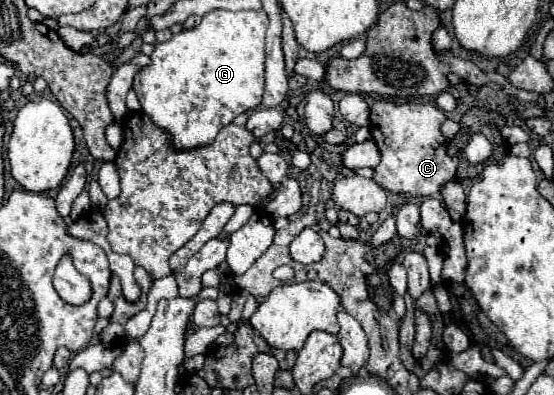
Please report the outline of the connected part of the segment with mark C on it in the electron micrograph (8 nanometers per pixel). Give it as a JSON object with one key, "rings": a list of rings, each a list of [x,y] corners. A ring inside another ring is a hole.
{"rings":[[[376,101],[370,107],[370,133],[372,133],[374,143],[380,149],[382,161],[376,167],[374,181],[380,187],[388,189],[390,193],[404,193],[404,195],[412,195],[412,197],[432,197],[432,195],[436,195],[448,179],[456,177],[456,167],[458,167],[458,159],[450,157],[446,153],[446,139],[440,133],[440,125],[444,121],[446,121],[446,115],[436,105],[426,105],[426,103],[396,105],[396,103],[388,103],[388,101]]]}

